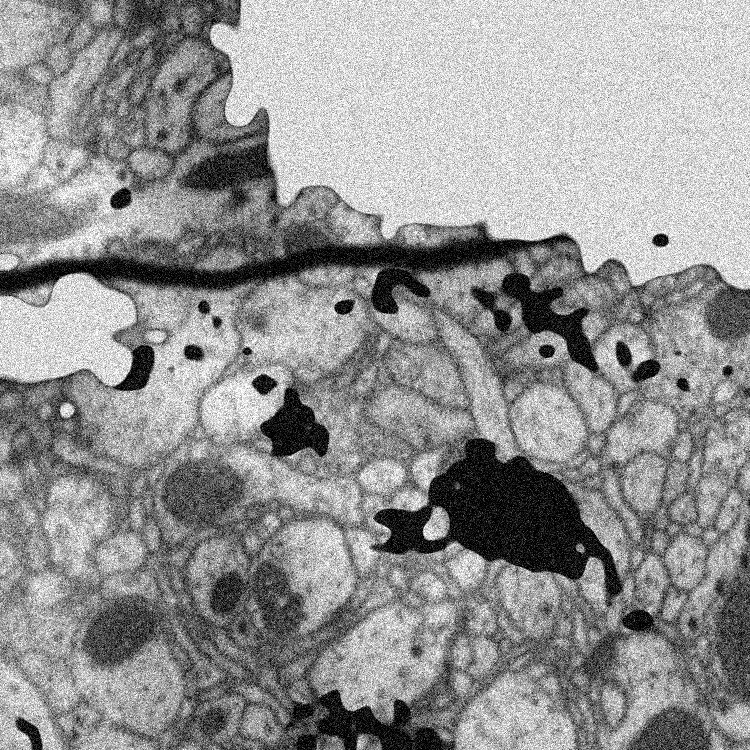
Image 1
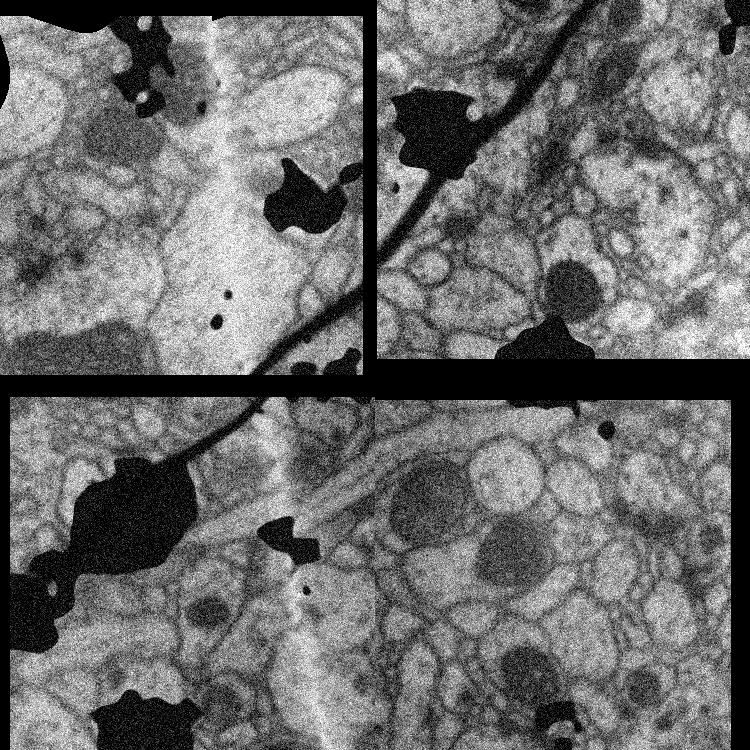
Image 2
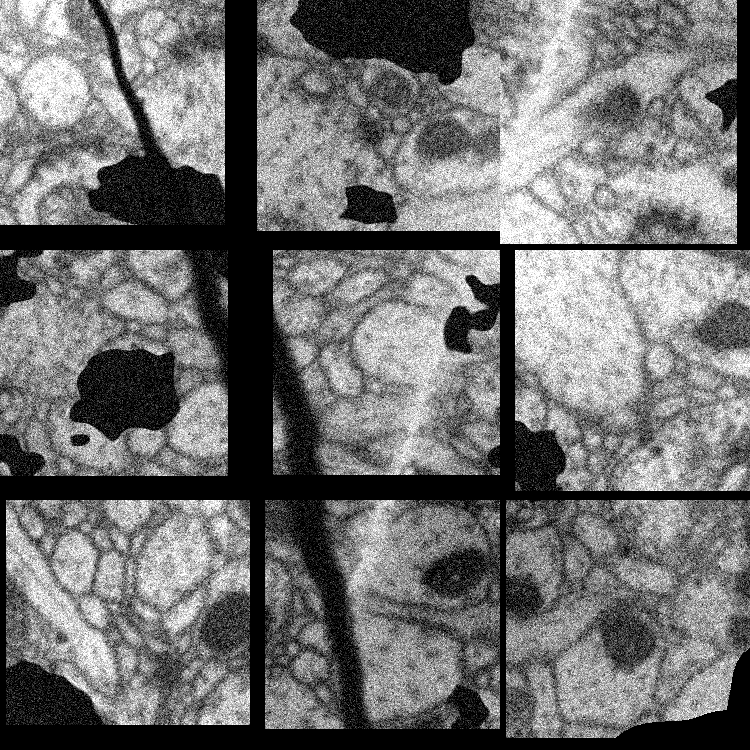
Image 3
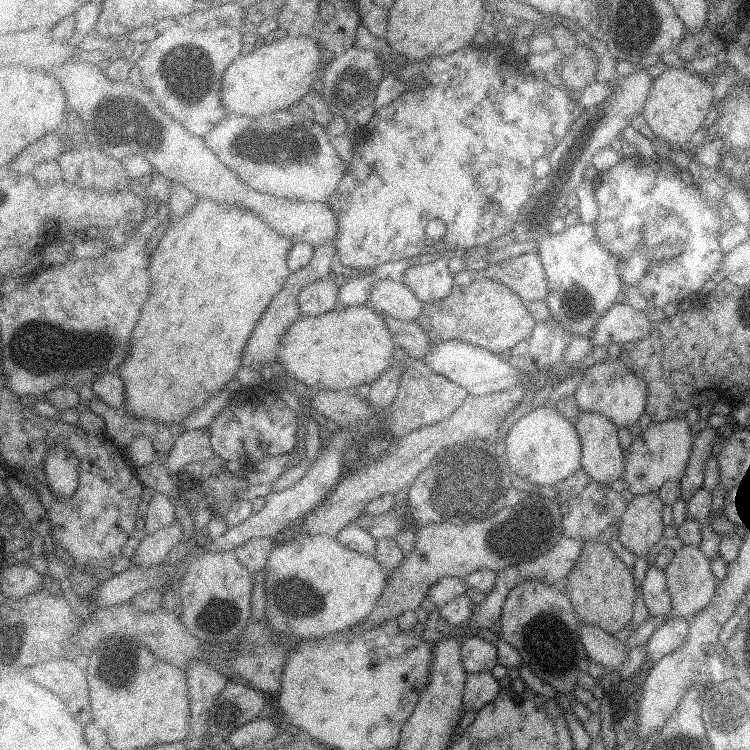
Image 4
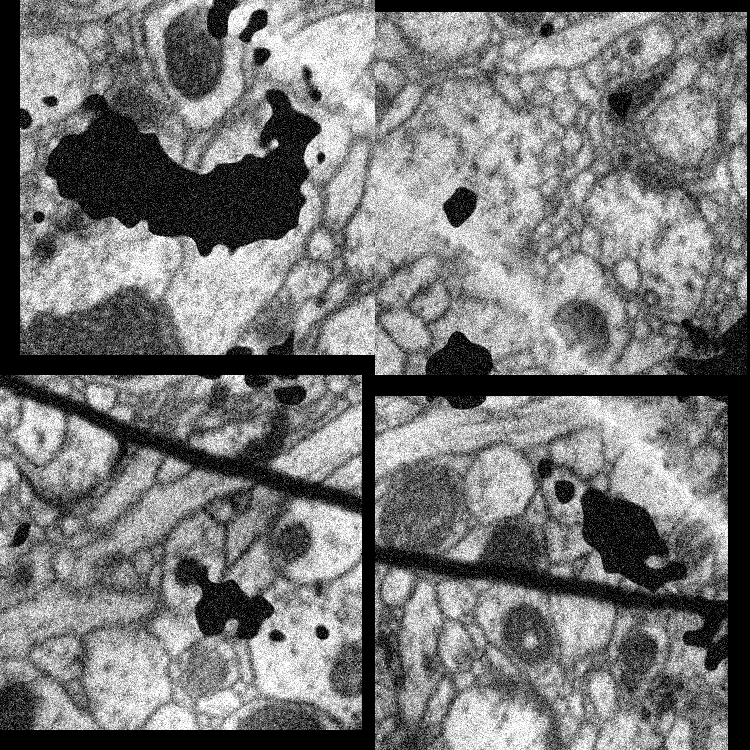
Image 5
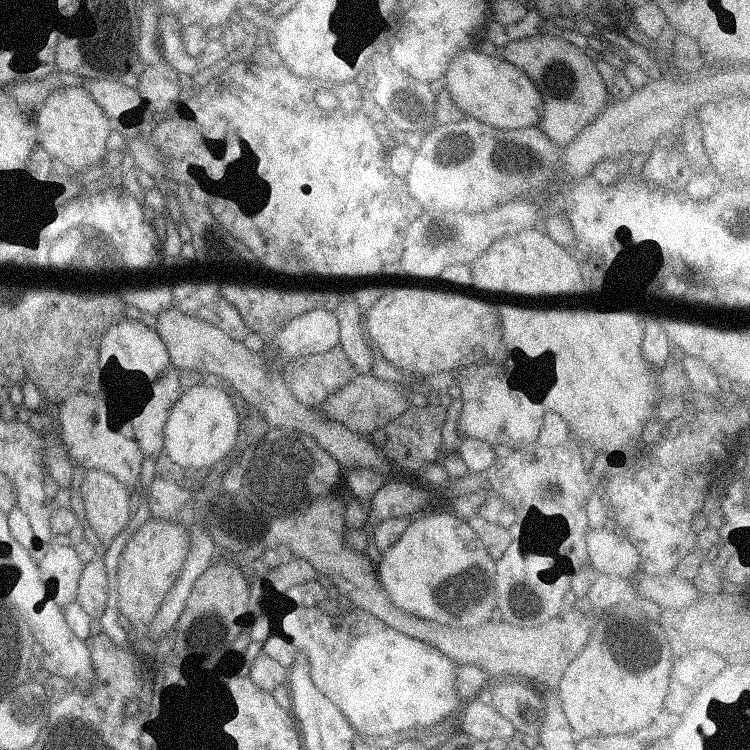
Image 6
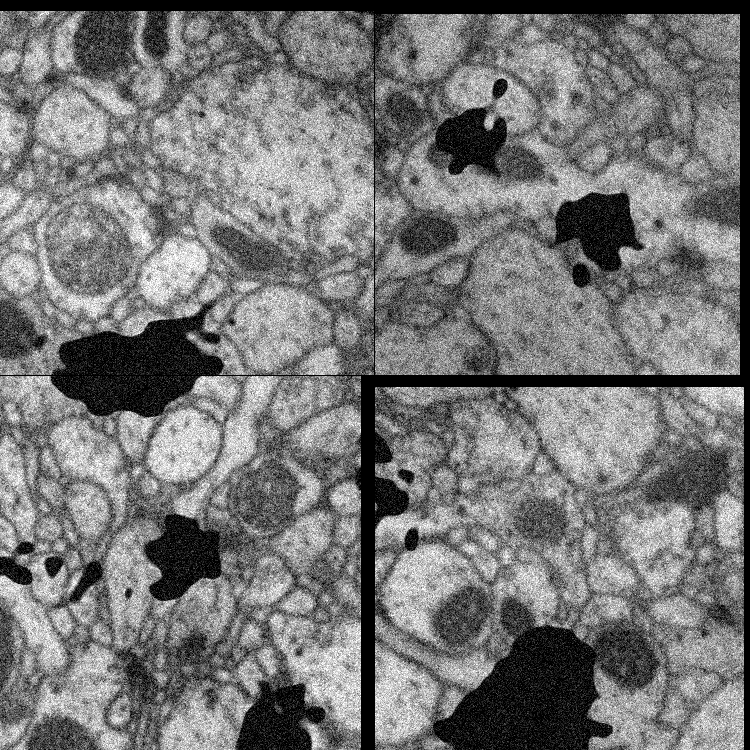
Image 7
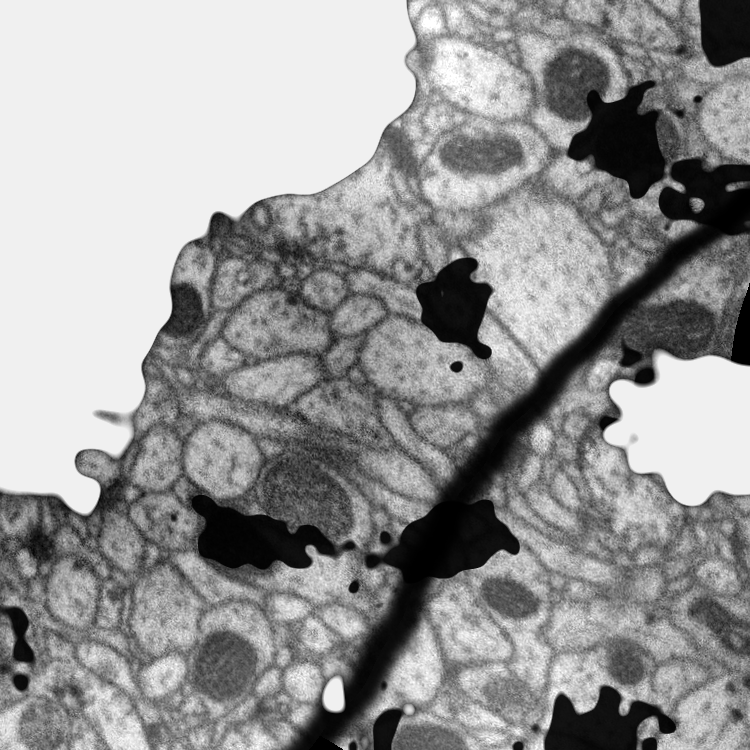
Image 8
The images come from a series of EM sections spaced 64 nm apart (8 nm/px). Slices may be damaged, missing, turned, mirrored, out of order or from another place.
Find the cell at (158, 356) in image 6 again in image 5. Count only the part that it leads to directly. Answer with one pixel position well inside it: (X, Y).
(583, 451)

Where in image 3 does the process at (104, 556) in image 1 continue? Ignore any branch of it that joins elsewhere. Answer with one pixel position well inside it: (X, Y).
(597, 536)

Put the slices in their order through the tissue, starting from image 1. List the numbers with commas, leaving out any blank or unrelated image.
1, 7, 6, 3, 4, 8, 2, 5

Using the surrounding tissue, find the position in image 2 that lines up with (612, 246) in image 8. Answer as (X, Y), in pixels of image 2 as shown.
(153, 242)

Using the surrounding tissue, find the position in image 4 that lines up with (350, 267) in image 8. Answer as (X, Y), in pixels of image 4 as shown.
(408, 260)

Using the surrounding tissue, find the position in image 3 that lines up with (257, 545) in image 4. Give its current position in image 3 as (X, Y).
(495, 517)

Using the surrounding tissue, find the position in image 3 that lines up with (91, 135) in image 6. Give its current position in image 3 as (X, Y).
(73, 101)

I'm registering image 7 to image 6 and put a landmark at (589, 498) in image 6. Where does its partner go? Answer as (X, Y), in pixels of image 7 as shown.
(582, 521)

